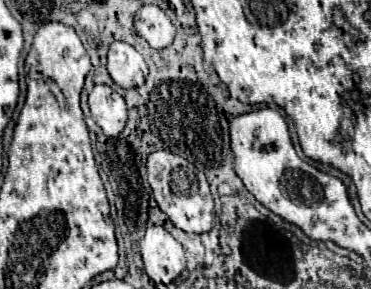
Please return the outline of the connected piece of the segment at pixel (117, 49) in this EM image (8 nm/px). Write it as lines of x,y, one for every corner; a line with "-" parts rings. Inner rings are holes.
114,41
108,51
108,73
112,81
124,89
140,87
146,77
146,63
132,45

